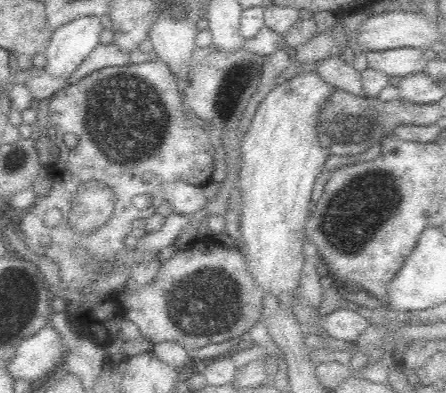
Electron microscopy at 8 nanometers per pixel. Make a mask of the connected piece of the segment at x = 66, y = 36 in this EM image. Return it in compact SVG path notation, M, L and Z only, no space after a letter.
M80 16L57 27L52 33L46 52L43 69L51 77L66 79L88 57L95 45L98 45L103 28L100 18L96 16Z

